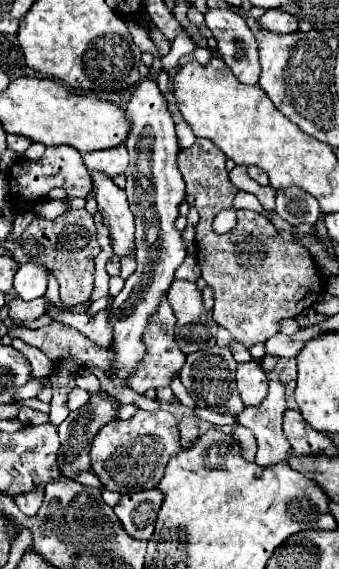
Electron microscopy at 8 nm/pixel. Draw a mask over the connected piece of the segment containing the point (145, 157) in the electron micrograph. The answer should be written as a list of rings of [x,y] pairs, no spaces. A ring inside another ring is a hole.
[[[152,76],[142,78],[126,106],[126,114],[132,120],[132,130],[126,142],[126,148],[130,152],[130,164],[126,168],[126,196],[130,202],[130,210],[136,218],[136,262],[138,262],[138,270],[126,280],[124,290],[112,298],[110,304],[110,324],[114,326],[114,364],[112,364],[112,382],[116,384],[126,384],[126,378],[138,368],[142,356],[144,356],[144,342],[142,342],[142,332],[148,324],[148,316],[156,310],[160,296],[170,288],[172,280],[174,280],[174,272],[176,268],[182,264],[184,256],[186,256],[186,246],[184,240],[180,236],[180,230],[176,230],[174,222],[178,218],[178,206],[184,202],[184,180],[182,174],[178,172],[176,166],[176,154],[180,152],[178,148],[178,140],[176,140],[176,132],[174,132],[174,120],[170,116],[166,98],[162,94],[162,90],[158,88],[156,80]]]

